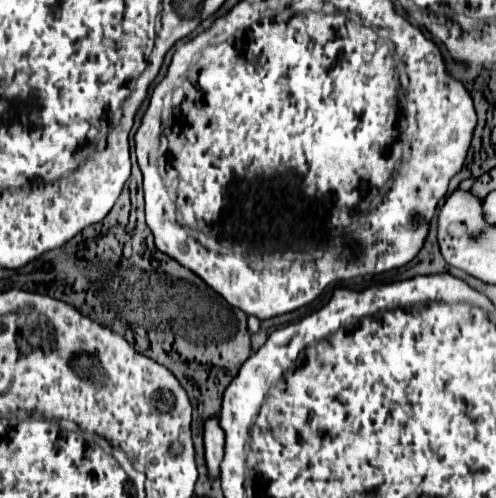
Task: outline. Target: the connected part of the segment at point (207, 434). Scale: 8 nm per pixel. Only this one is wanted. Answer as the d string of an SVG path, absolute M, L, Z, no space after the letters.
M212 416L204 422L204 446L206 446L208 472L214 478L220 474L220 462L224 456L224 432L222 432L216 416Z

